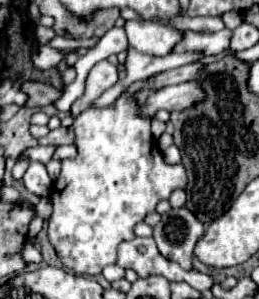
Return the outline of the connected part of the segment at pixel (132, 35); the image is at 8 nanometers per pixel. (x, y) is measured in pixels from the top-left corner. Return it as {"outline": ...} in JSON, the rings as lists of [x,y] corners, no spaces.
{"outline":[[[127,20],[125,32],[131,48],[151,56],[167,56],[181,40],[181,34],[175,28],[151,20]]]}

